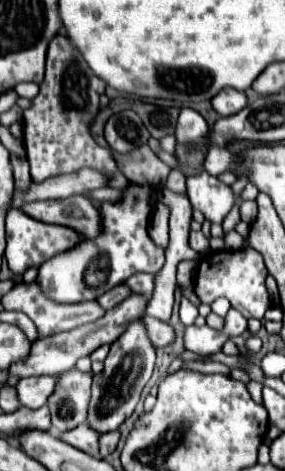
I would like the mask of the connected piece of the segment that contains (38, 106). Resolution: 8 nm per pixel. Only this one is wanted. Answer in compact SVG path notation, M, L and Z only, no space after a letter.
M55 35L49 43L47 69L45 79L41 81L41 91L33 99L31 109L23 113L23 143L27 149L31 179L35 183L41 183L55 175L75 173L83 167L91 167L107 177L113 177L109 179L107 187L123 189L127 185L127 179L115 179L121 173L115 165L113 155L107 149L99 147L89 133L89 121L93 121L93 117L99 113L99 97L103 93L105 81L89 69L83 55L69 41L69 37Z

